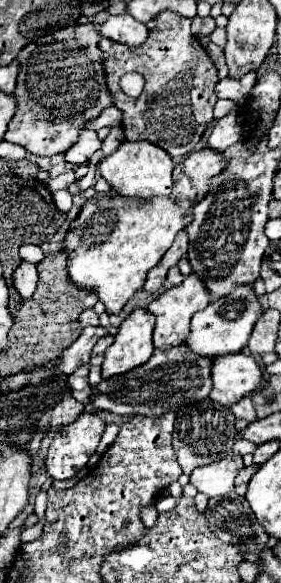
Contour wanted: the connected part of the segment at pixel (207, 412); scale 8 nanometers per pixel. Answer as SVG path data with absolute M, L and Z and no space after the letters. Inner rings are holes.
M211 398L189 404L187 408L177 412L175 430L173 430L173 450L185 474L191 474L197 466L211 464L227 456L231 452L235 438L237 438L237 430L235 430L233 412L229 408L223 408L221 404L217 406Z

